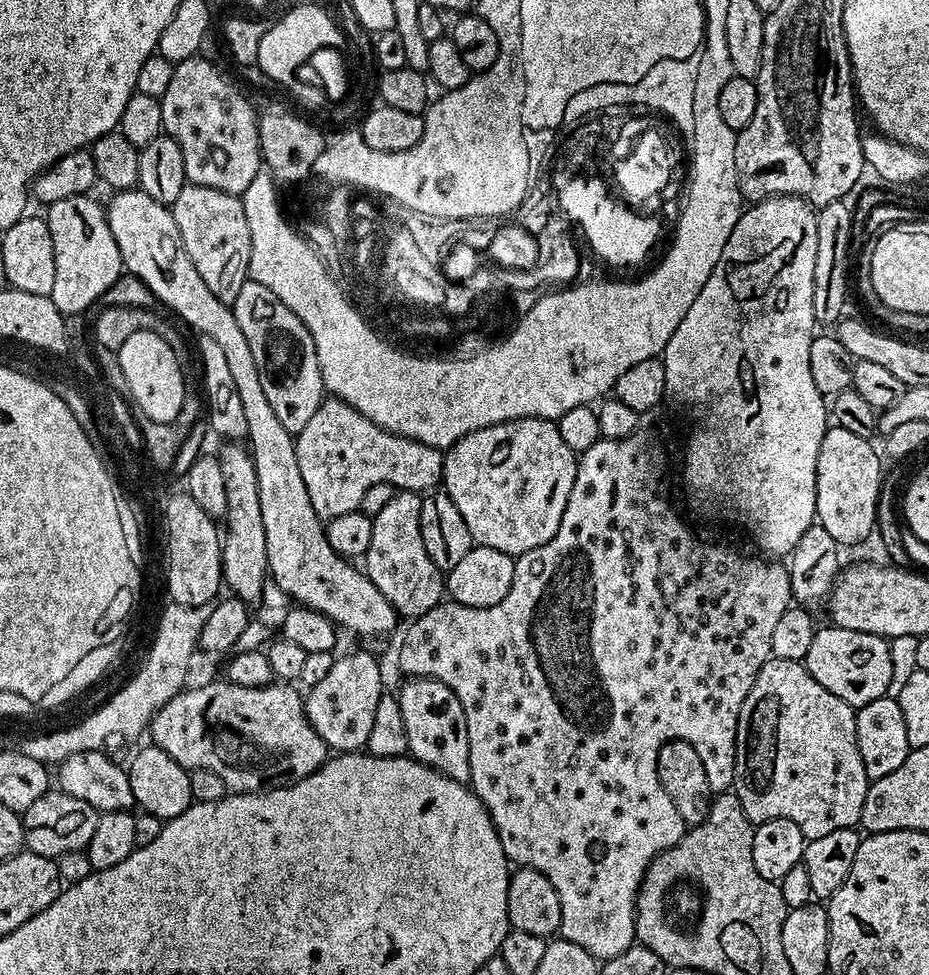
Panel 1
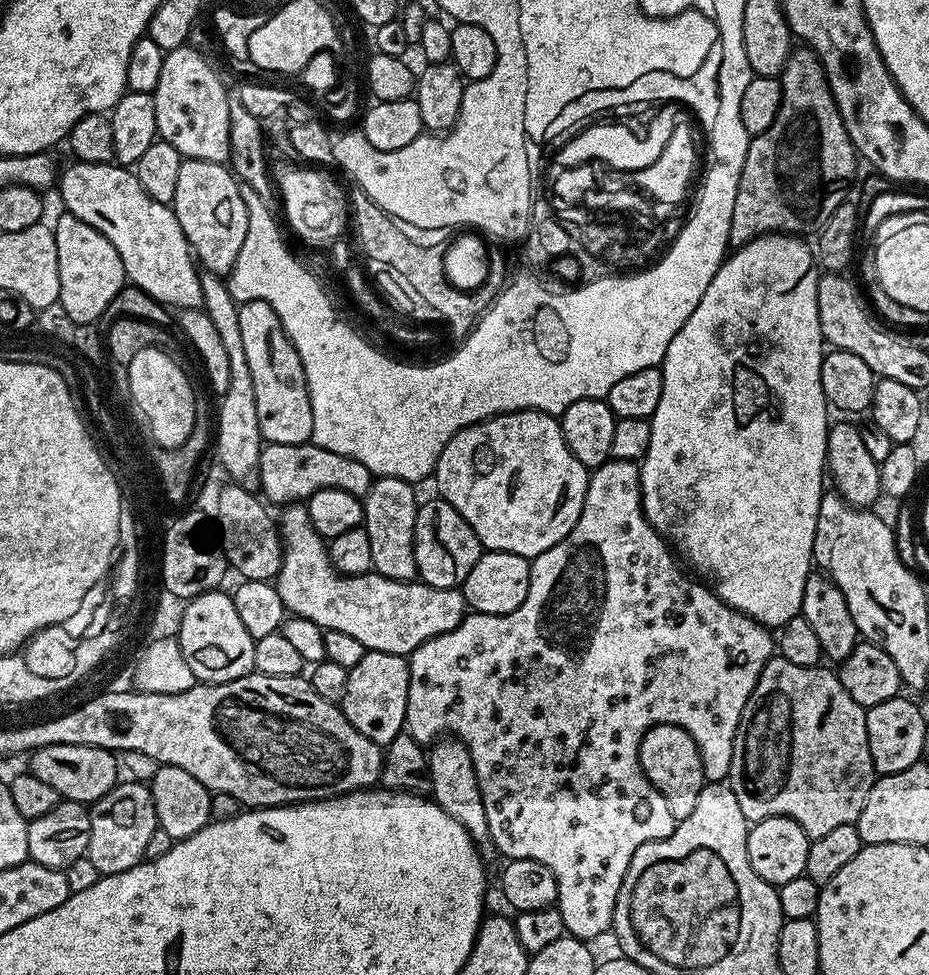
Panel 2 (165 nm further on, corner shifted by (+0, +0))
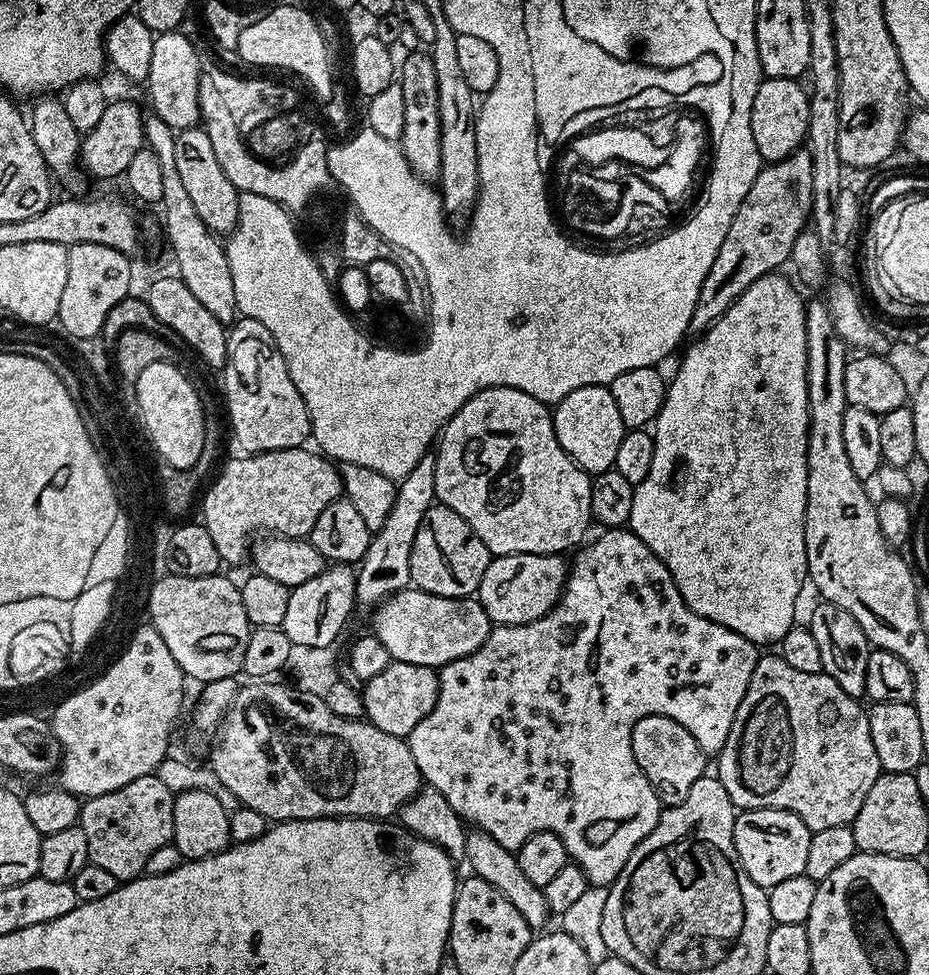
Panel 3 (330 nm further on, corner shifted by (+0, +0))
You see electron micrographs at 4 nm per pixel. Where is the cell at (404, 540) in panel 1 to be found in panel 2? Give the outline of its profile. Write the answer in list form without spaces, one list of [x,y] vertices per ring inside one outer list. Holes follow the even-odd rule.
[[[395,474],[373,479],[370,490],[362,498],[362,527],[370,538],[372,567],[379,576],[391,580],[417,579],[414,558],[414,522],[418,499],[411,483]]]

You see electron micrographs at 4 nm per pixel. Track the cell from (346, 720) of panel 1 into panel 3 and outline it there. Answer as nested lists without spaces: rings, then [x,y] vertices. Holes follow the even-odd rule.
[[[397,660],[388,664],[382,674],[374,674],[374,678],[363,685],[364,716],[369,724],[378,726],[378,730],[407,738],[410,730],[414,730],[414,726],[418,726],[418,722],[422,722],[422,718],[434,710],[439,689],[437,669]]]

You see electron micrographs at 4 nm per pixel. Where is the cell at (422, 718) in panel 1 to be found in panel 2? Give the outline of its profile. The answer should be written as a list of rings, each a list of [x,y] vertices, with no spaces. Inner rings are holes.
[[[459,738],[451,739],[440,740],[432,749],[430,747],[427,749],[428,777],[432,783],[430,796],[431,799],[435,800],[437,808],[446,810],[446,814],[450,814],[450,818],[454,818],[454,822],[458,822],[468,831],[481,857],[488,858],[488,855],[493,855],[496,852],[496,844],[492,840],[490,826],[486,822],[486,806],[482,802],[482,790],[478,786],[478,774],[474,770],[474,762],[468,747]]]

